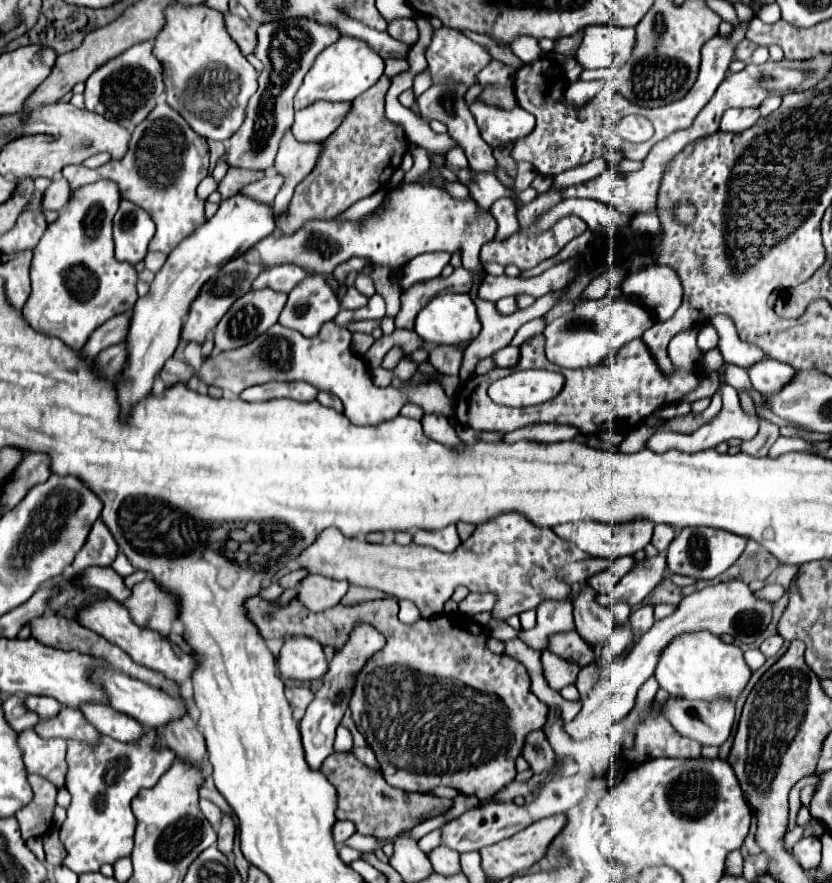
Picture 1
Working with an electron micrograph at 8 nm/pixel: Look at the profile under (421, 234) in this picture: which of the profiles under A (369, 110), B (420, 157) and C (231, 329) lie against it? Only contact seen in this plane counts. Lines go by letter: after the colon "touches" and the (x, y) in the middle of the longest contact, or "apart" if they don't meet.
A: touches (303, 225)
B: touches (407, 183)
C: touches (230, 306)

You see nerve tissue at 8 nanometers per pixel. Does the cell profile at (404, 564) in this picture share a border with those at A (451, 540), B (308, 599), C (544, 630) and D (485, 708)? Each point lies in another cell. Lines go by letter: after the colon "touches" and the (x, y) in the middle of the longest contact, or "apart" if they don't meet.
A: touches (434, 547)
B: touches (330, 577)
C: touches (552, 600)
D: touches (433, 615)

